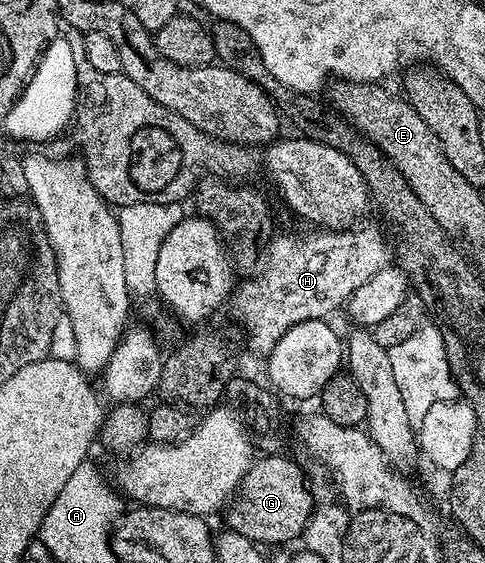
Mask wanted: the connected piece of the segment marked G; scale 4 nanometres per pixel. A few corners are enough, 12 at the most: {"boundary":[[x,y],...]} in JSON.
{"boundary":[[260,456],[227,529],[261,547],[301,537],[312,490],[299,462]]}

